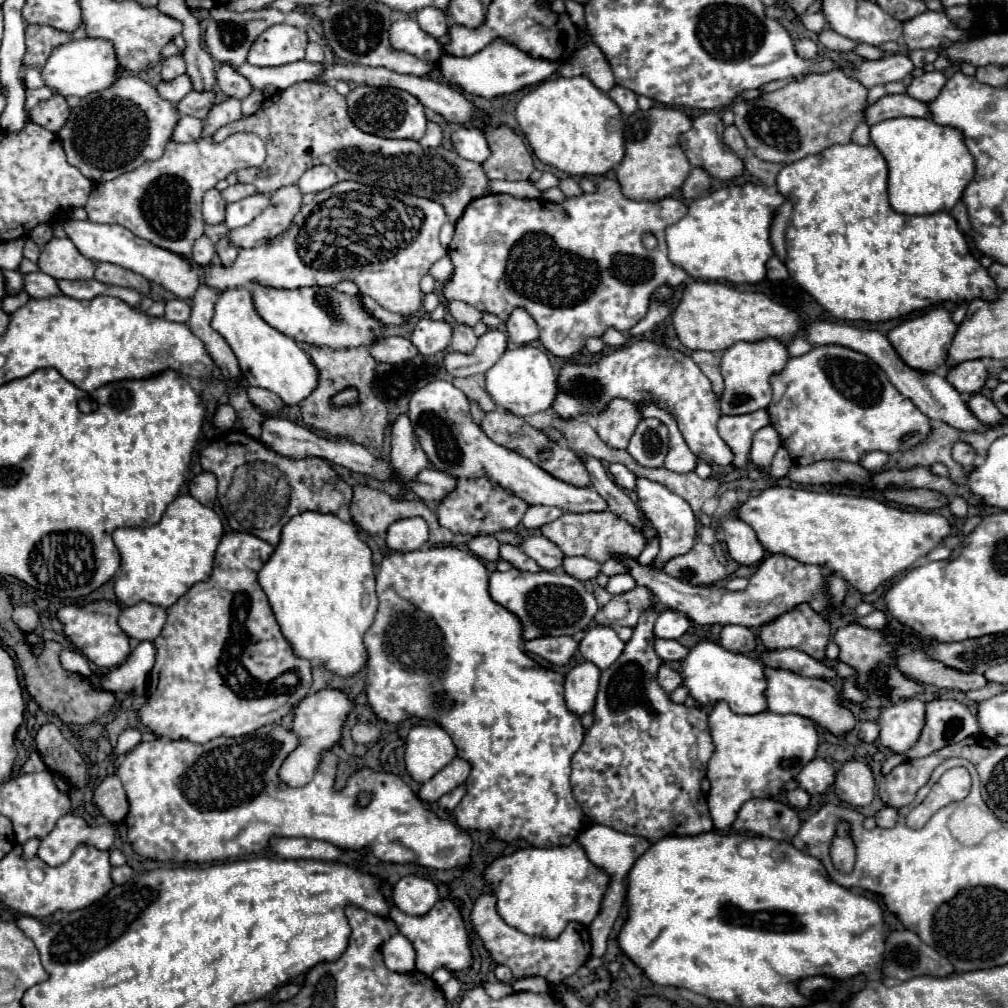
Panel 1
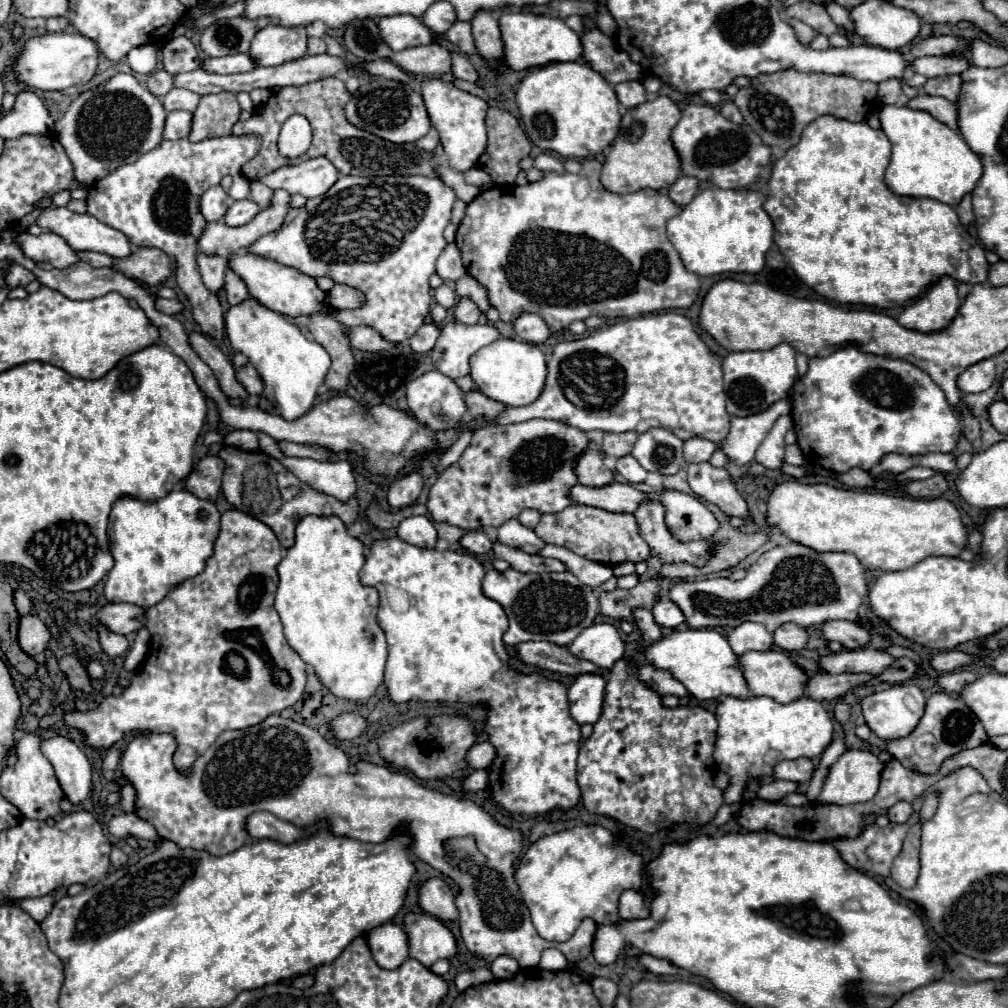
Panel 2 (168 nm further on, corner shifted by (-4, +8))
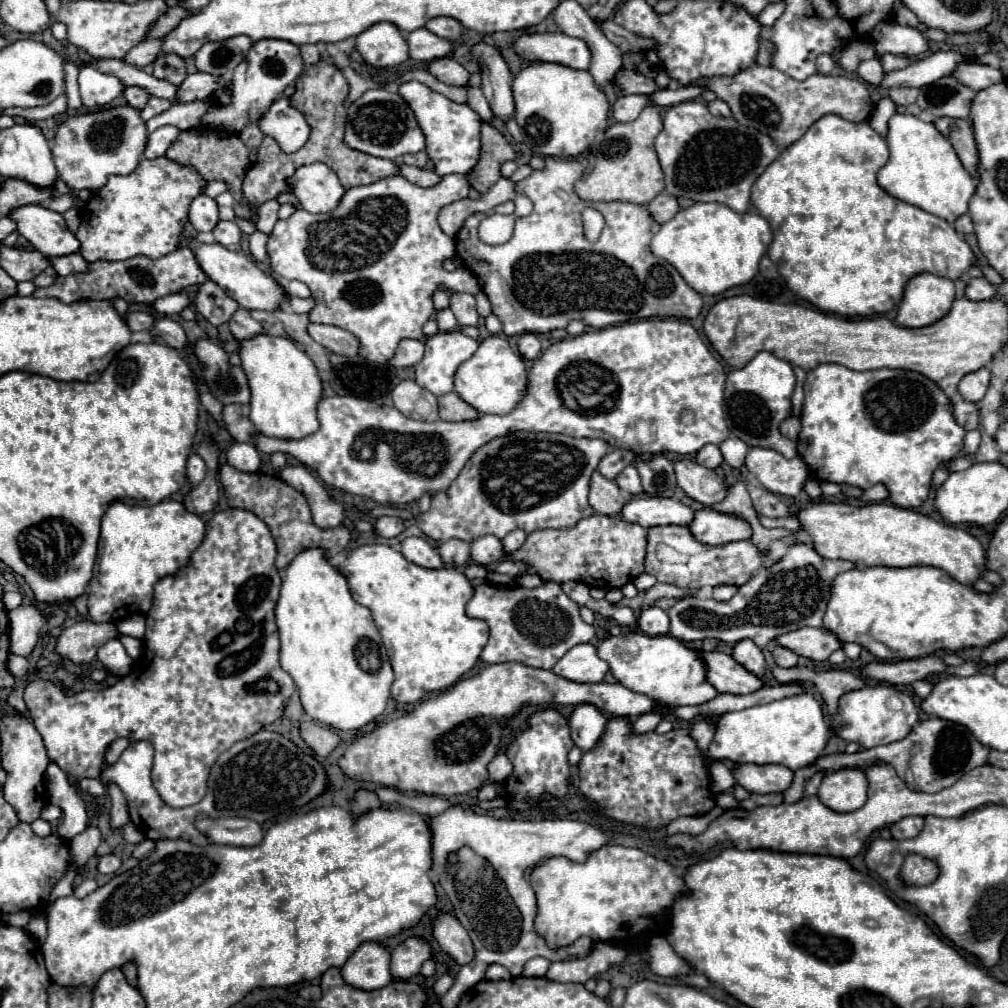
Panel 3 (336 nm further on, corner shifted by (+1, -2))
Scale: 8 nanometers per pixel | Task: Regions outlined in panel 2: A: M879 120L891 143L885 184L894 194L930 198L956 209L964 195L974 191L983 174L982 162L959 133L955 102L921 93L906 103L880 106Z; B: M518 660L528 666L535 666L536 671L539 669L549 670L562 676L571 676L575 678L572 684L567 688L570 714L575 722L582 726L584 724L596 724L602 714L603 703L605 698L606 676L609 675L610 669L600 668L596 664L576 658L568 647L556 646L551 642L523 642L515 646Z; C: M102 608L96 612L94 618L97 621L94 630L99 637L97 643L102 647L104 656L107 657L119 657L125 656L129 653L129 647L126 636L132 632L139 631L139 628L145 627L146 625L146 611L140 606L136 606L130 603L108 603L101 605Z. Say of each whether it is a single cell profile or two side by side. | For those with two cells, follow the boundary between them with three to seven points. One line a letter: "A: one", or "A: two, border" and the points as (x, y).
A: two, border (905, 103), (914, 109), (927, 111), (958, 132)
B: two, border (605, 676), (599, 673), (583, 673), (575, 678)
C: two, border (97, 625), (101, 624), (109, 631), (119, 633), (125, 637)

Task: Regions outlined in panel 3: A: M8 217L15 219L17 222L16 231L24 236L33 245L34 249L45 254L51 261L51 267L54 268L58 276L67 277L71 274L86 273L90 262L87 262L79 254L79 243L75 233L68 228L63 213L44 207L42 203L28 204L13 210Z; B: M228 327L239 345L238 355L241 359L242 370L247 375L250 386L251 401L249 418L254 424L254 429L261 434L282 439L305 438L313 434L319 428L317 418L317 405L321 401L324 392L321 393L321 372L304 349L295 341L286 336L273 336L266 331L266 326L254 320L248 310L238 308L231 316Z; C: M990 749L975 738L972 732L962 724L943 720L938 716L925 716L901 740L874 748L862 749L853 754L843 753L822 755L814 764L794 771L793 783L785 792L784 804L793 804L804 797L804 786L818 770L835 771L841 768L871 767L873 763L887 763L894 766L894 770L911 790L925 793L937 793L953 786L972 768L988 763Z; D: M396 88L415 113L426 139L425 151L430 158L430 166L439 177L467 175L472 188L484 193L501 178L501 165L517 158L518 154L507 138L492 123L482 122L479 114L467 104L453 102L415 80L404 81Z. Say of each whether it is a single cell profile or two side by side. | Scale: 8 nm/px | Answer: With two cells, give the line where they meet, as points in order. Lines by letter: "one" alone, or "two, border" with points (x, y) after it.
A: two, border (78, 252), (75, 251), (66, 255), (49, 258)
B: two, border (265, 331), (255, 333), (237, 342)
C: one
D: two, border (482, 122), (479, 129), (480, 149), (478, 160), (468, 174)

